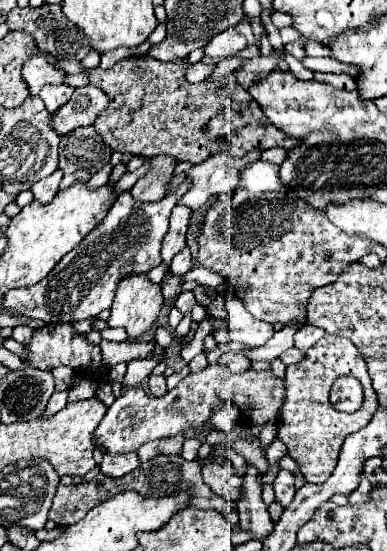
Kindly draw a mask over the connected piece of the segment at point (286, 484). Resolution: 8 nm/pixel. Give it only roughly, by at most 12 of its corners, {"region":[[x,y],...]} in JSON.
{"region":[[279,470],[273,490],[281,508],[295,496],[295,476]]}

